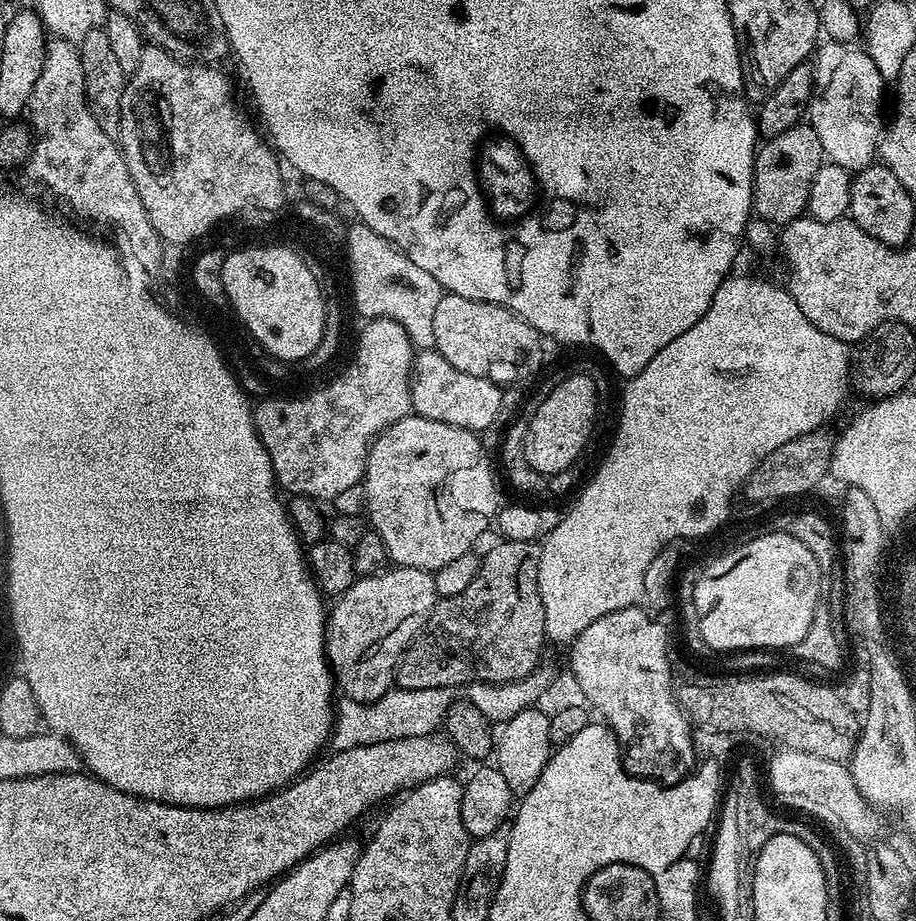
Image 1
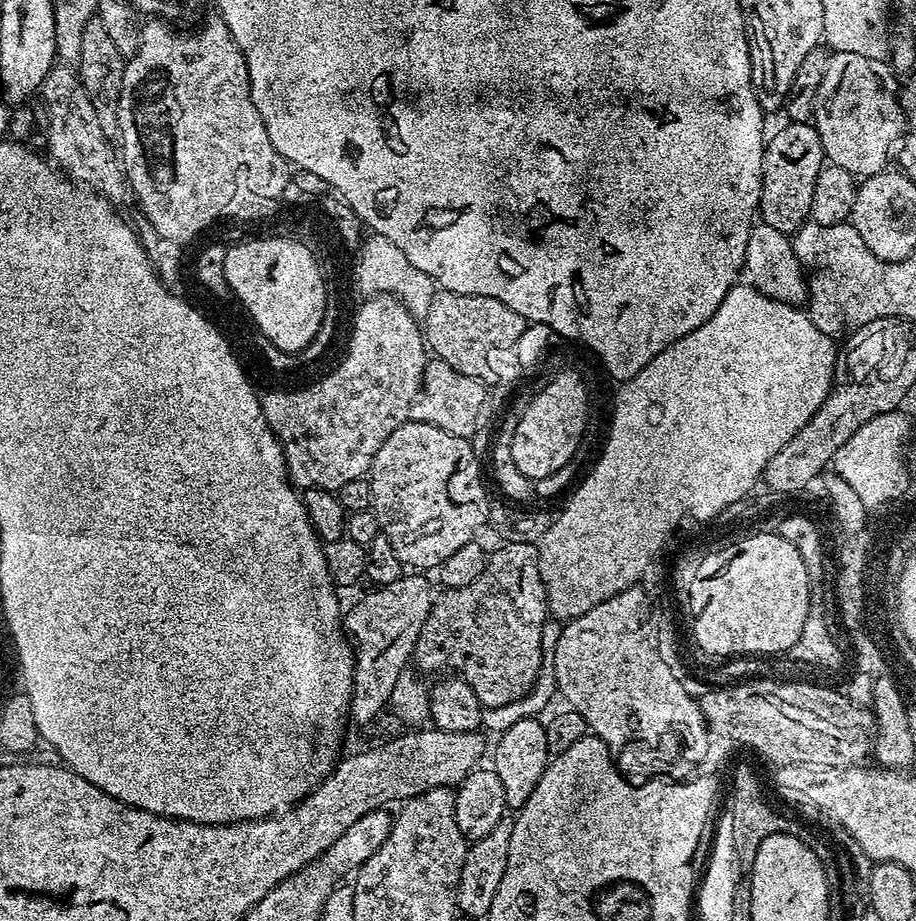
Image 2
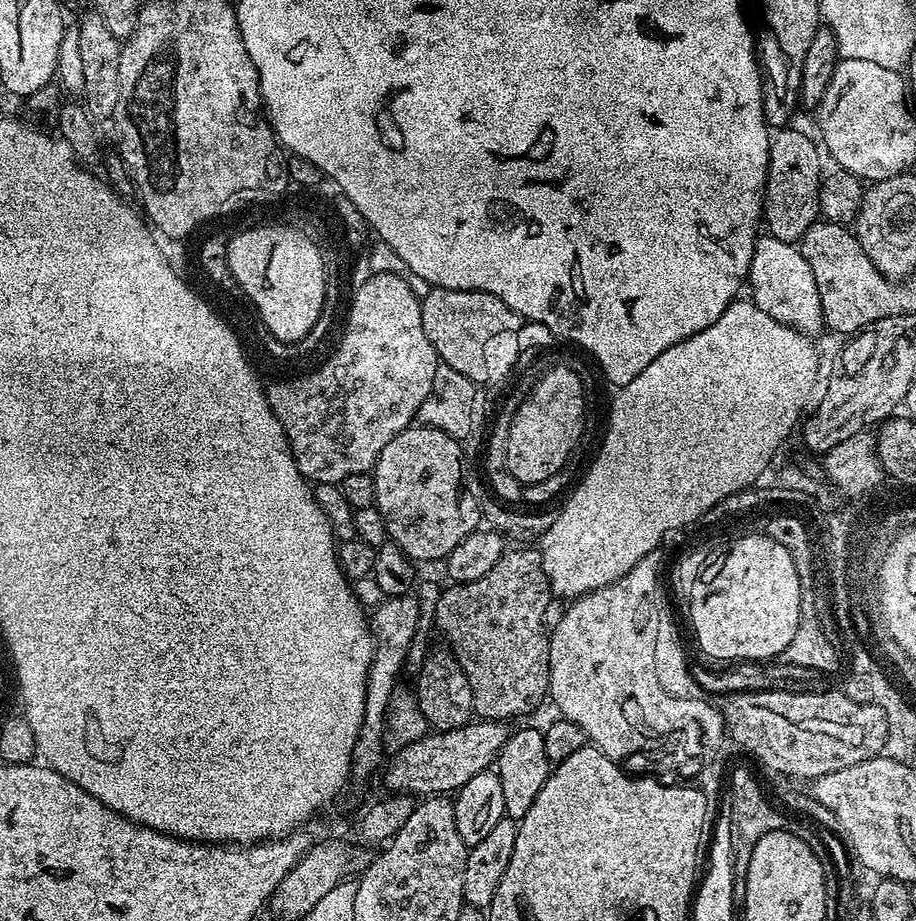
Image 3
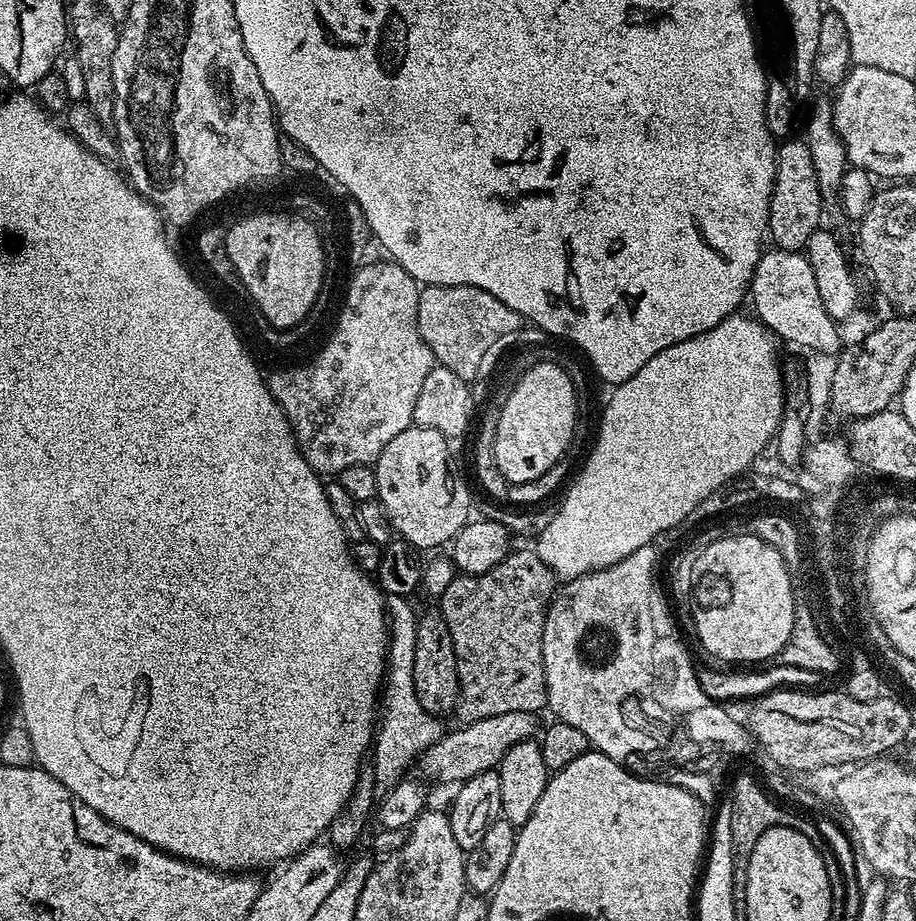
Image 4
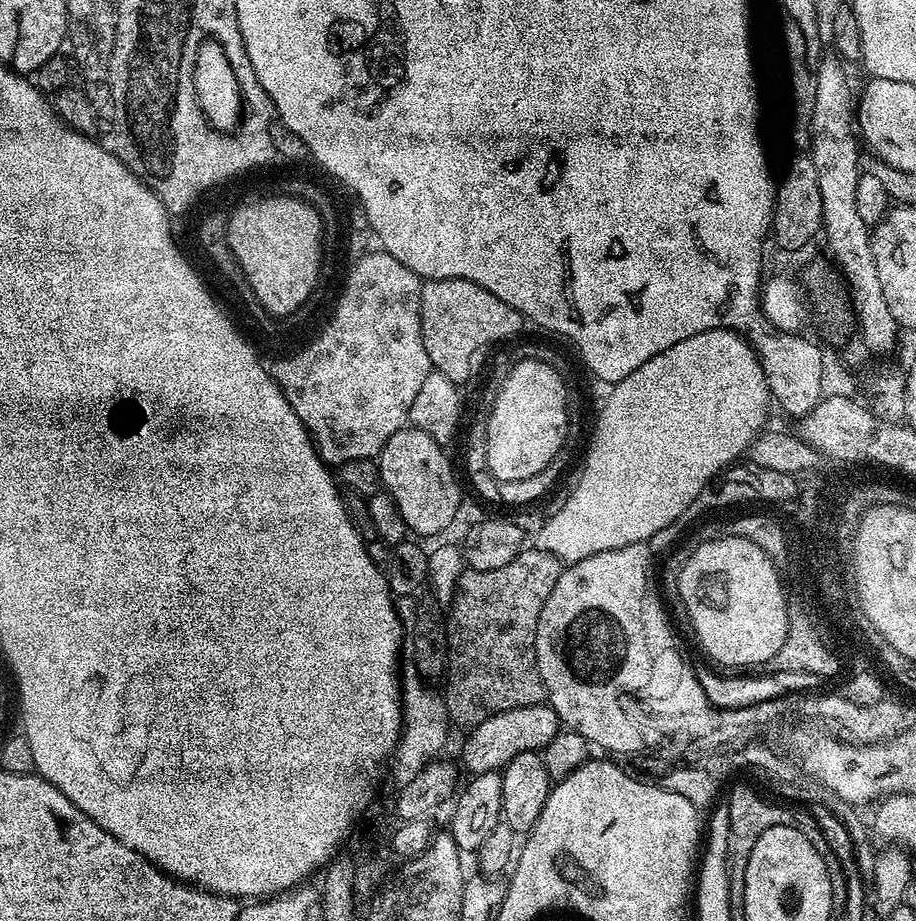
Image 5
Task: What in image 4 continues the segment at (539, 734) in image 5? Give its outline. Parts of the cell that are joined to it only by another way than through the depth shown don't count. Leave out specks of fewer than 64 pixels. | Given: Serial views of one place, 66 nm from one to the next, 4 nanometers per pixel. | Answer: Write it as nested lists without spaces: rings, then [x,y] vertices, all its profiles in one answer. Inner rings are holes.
[[[531,712],[494,714],[494,718],[465,723],[463,725],[465,728],[460,728],[457,732],[445,731],[444,737],[434,742],[434,746],[430,746],[430,750],[426,750],[420,756],[418,772],[420,768],[421,774],[419,775],[425,781],[437,780],[440,784],[455,785],[457,782],[474,778],[474,774],[491,772],[499,765],[506,750],[510,750],[510,746],[523,740],[531,740],[537,735],[536,720],[537,717]]]

